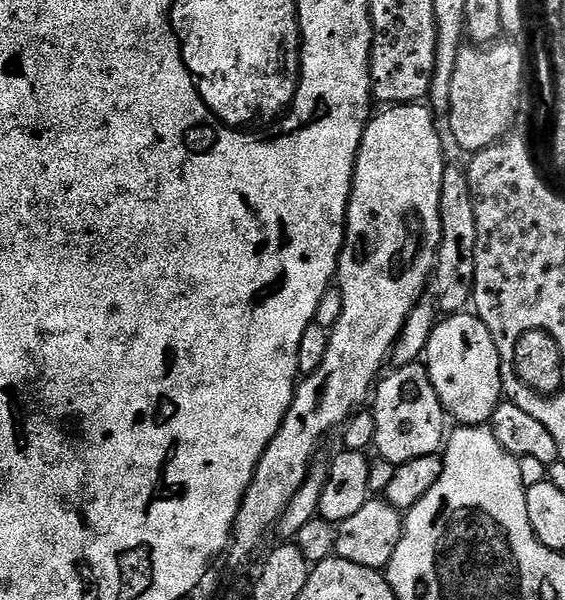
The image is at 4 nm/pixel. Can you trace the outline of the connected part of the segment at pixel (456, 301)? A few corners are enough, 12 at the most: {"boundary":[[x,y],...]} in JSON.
{"boundary":[[446,165],[431,290],[450,315],[472,303],[475,204],[464,165]]}

